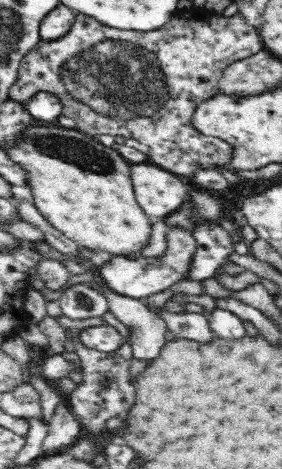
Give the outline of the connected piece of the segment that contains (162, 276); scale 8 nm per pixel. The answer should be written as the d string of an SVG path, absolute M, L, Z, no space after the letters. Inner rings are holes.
M169 227L166 231L166 251L160 256L146 257L139 255L138 259L127 259L124 256L114 256L106 265L102 265L101 277L107 287L126 294L134 299L146 299L154 293L164 291L180 283L191 279L192 265L197 251L197 242L193 234L186 227Z

